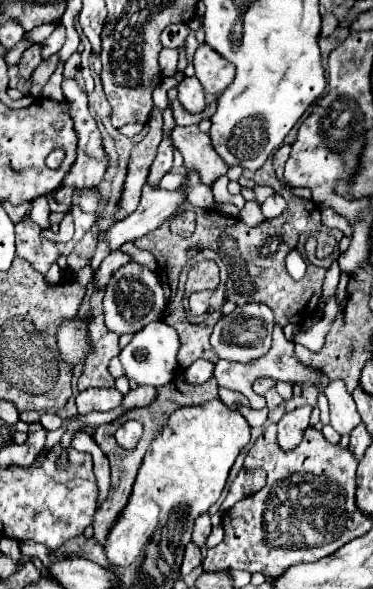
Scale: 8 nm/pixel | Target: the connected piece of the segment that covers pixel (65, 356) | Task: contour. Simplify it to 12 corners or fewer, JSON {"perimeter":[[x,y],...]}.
{"perimeter":[[90,314],[58,326],[58,350],[72,368],[94,352]]}

